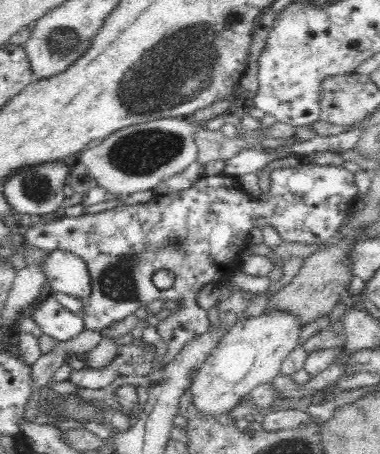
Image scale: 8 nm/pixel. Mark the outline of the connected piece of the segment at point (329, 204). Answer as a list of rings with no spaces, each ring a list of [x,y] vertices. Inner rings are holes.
[[[309,163],[290,169],[277,169],[270,173],[271,183],[267,193],[253,197],[246,194],[234,179],[227,176],[202,176],[195,184],[182,191],[157,195],[145,203],[127,205],[120,204],[110,210],[94,214],[83,214],[79,217],[67,217],[49,221],[49,217],[41,217],[29,227],[25,235],[26,243],[48,252],[57,248],[73,252],[82,257],[91,274],[91,298],[84,302],[83,318],[85,329],[99,332],[113,323],[135,314],[140,307],[146,307],[155,300],[177,302],[183,300],[185,305],[175,313],[164,313],[163,320],[157,320],[156,329],[163,341],[168,345],[167,358],[176,356],[185,344],[198,335],[210,330],[211,323],[208,311],[196,304],[197,292],[207,283],[217,285],[219,281],[228,279],[237,268],[239,255],[249,244],[249,233],[253,228],[273,226],[285,241],[305,244],[325,243],[344,223],[347,203],[351,203],[358,195],[355,175],[345,167],[335,165],[316,165]],[[160,269],[167,269],[175,275],[175,281],[168,289],[159,289],[153,284],[153,275]]]

